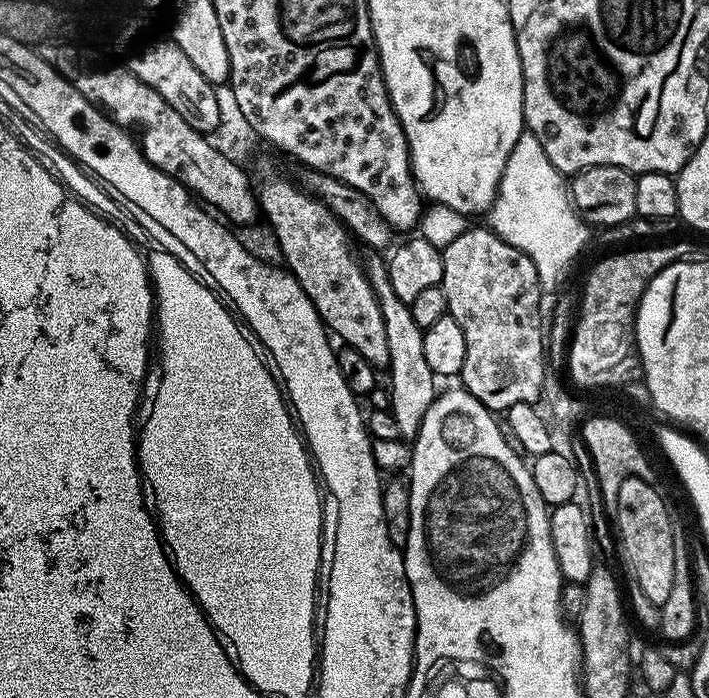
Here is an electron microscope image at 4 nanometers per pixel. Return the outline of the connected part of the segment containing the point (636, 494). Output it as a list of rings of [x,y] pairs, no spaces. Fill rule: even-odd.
[[[628,474],[619,487],[614,523],[616,523],[616,532],[620,535],[620,552],[624,555],[629,570],[632,571],[631,579],[638,586],[642,586],[642,591],[646,593],[646,598],[650,598],[650,602],[659,605],[666,602],[674,582],[674,534],[672,533],[674,521],[668,517],[668,508],[664,505],[664,500],[655,486],[656,484],[651,480],[643,480]]]

